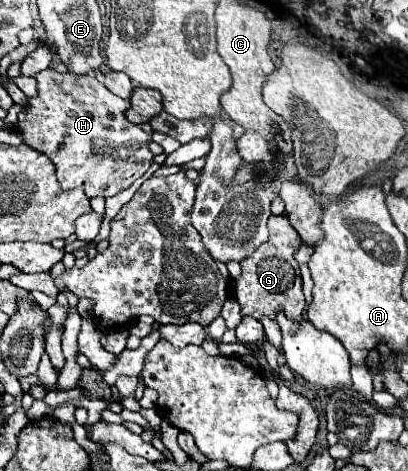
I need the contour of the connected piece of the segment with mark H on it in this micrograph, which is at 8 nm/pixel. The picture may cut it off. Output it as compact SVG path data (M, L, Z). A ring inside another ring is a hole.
M45 69L37 73L37 95L27 99L25 119L17 123L17 133L25 145L45 153L57 167L57 179L63 189L83 189L87 197L111 197L133 185L135 179L143 177L153 161L149 149L149 133L139 125L127 121L125 111L131 107L127 99L113 95L101 81L91 75L73 75L69 71L61 73L55 69Z

